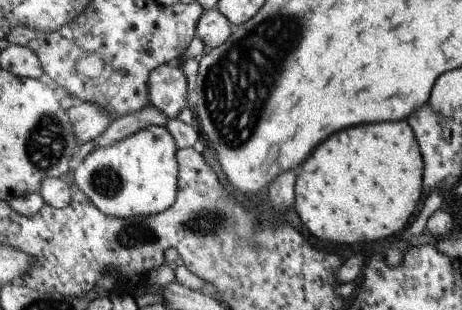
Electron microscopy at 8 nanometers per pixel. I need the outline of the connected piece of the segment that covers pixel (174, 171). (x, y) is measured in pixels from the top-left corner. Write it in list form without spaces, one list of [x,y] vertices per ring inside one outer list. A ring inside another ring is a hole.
[[[149,126],[115,141],[109,147],[94,147],[72,170],[69,181],[81,189],[103,213],[113,217],[157,215],[177,199],[181,177],[178,149],[166,126]]]

